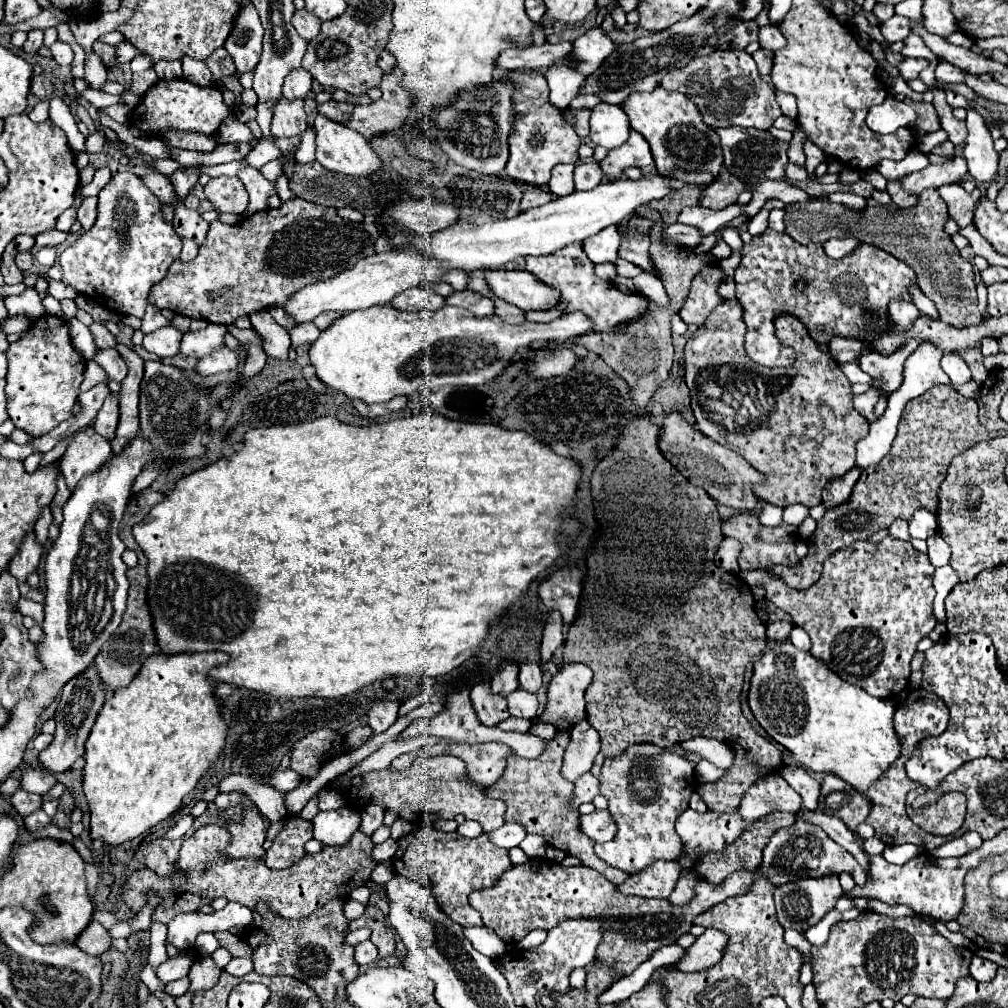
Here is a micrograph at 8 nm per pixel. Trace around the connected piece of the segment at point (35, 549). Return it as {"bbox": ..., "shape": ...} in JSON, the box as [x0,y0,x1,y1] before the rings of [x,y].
{"bbox":[9,534,43,582],"shape":[[[29,534],[25,538],[25,542],[19,548],[19,554],[11,560],[9,566],[9,574],[13,574],[17,578],[17,582],[25,582],[29,574],[37,572],[39,560],[41,560],[41,552],[43,548],[35,542],[35,534]]]}

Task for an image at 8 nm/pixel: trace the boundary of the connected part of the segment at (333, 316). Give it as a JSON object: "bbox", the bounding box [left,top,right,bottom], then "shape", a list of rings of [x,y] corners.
{"bbox":[313,312,341,330],"shape":[[[327,312],[327,314],[317,316],[317,318],[313,320],[313,324],[315,324],[319,330],[325,330],[325,328],[329,328],[329,326],[339,318],[339,316],[341,316],[339,312]]]}

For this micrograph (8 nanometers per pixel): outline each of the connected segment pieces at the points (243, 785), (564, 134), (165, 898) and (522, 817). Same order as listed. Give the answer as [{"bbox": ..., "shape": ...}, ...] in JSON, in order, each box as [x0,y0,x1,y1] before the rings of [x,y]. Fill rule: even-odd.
[{"bbox":[219,774,285,822],"shape":[[[231,774],[221,780],[219,784],[221,792],[239,792],[245,794],[271,822],[279,822],[285,818],[285,792],[265,786],[259,780],[251,776],[241,776],[241,774]]]},{"bbox":[503,70,581,186],"shape":[[[529,70],[529,72],[507,72],[503,76],[511,78],[517,84],[513,102],[517,110],[517,122],[515,130],[509,136],[509,148],[511,156],[505,166],[505,174],[511,180],[521,180],[533,186],[545,186],[551,178],[551,168],[561,162],[577,162],[577,150],[581,146],[581,138],[575,134],[571,126],[563,122],[563,112],[555,110],[549,104],[549,88],[547,80],[539,70]]]},{"bbox":[123,824,377,924],"shape":[[[209,824],[199,828],[191,838],[187,838],[181,846],[179,858],[175,862],[177,874],[169,878],[159,878],[149,868],[135,870],[123,884],[123,902],[135,910],[141,912],[147,904],[147,894],[155,892],[161,898],[161,904],[153,910],[153,922],[169,924],[177,912],[197,912],[203,904],[211,904],[215,898],[227,898],[231,902],[239,902],[251,910],[263,902],[267,908],[271,908],[275,914],[297,920],[303,916],[313,914],[315,910],[323,908],[331,898],[345,898],[349,900],[349,894],[353,888],[365,886],[367,880],[371,880],[371,872],[377,868],[377,862],[371,858],[371,850],[375,848],[375,842],[371,836],[357,830],[351,836],[351,842],[347,846],[325,846],[317,854],[307,854],[301,862],[287,870],[271,870],[265,866],[265,862],[247,862],[239,858],[227,858],[225,846],[231,844],[231,834],[223,830],[221,826]]]},{"bbox":[485,728,629,886],"shape":[[[563,728],[549,742],[547,750],[539,758],[525,760],[517,754],[511,754],[511,758],[507,760],[507,768],[505,768],[503,776],[493,786],[489,786],[485,790],[485,794],[491,798],[501,798],[507,804],[507,812],[505,812],[507,822],[519,822],[519,824],[527,826],[527,832],[543,836],[547,840],[547,844],[563,850],[565,854],[579,858],[583,866],[599,870],[599,874],[603,874],[609,882],[619,886],[625,882],[625,878],[629,874],[623,874],[623,870],[615,870],[615,868],[607,866],[605,862],[601,862],[593,850],[595,842],[579,830],[581,814],[577,808],[571,806],[573,784],[561,776],[561,762],[563,762],[563,754],[565,754],[567,744],[569,744],[569,734],[567,734],[567,728]]]}]

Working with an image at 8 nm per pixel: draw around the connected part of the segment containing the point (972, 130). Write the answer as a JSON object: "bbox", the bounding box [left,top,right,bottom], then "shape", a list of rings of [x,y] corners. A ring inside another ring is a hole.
{"bbox":[963,110,999,182],"shape":[[[967,110],[969,136],[963,156],[969,166],[969,174],[977,182],[993,182],[999,172],[999,154],[993,148],[993,138],[985,126],[985,120],[975,110]]]}

